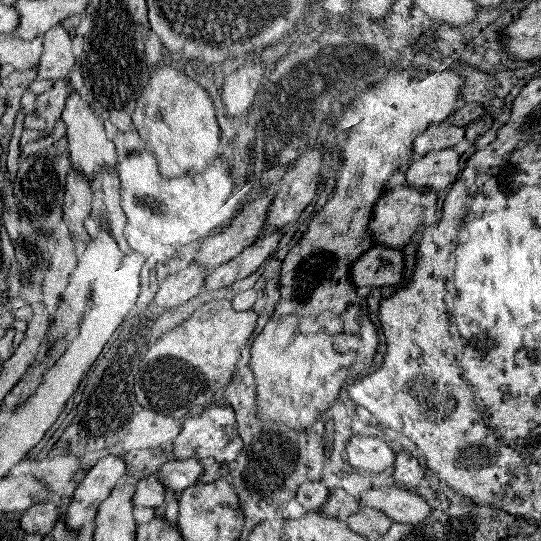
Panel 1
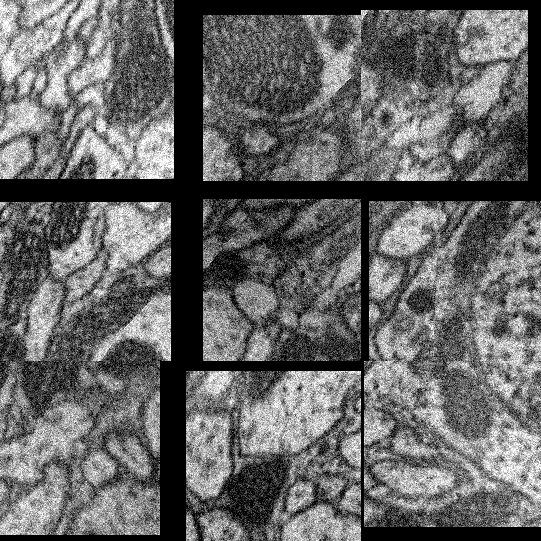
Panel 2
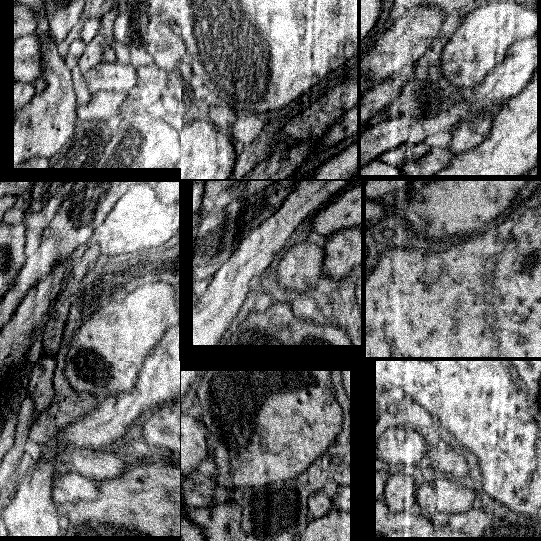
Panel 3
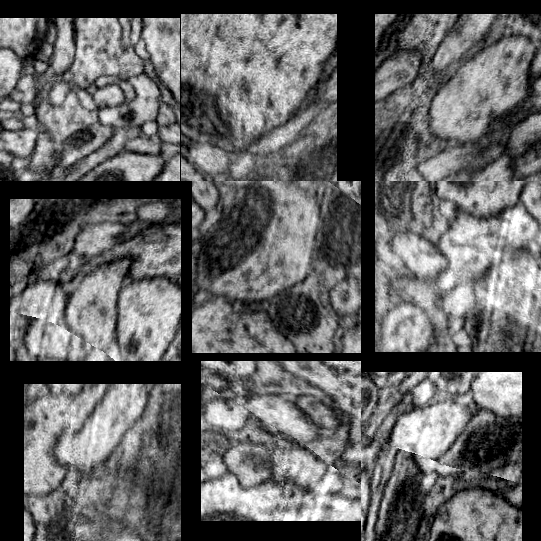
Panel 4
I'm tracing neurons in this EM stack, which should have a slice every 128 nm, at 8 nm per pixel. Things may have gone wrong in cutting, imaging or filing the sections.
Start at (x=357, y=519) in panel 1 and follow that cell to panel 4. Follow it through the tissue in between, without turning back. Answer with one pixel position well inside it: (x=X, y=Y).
(x=248, y=461)

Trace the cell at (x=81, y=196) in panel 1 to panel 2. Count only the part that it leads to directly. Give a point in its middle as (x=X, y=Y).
(x=44, y=309)

